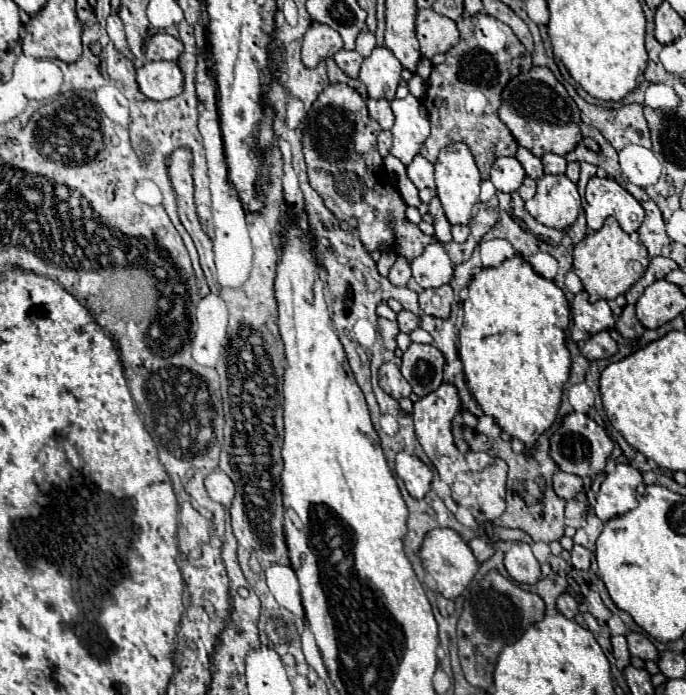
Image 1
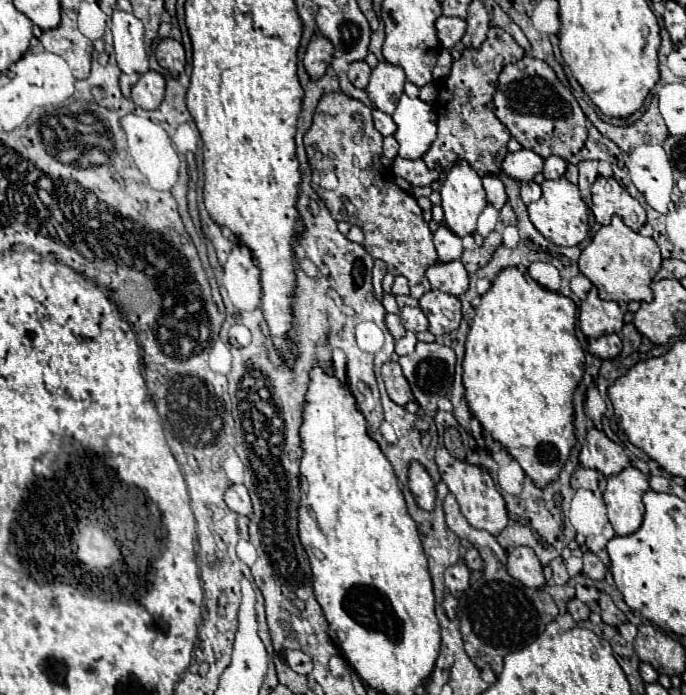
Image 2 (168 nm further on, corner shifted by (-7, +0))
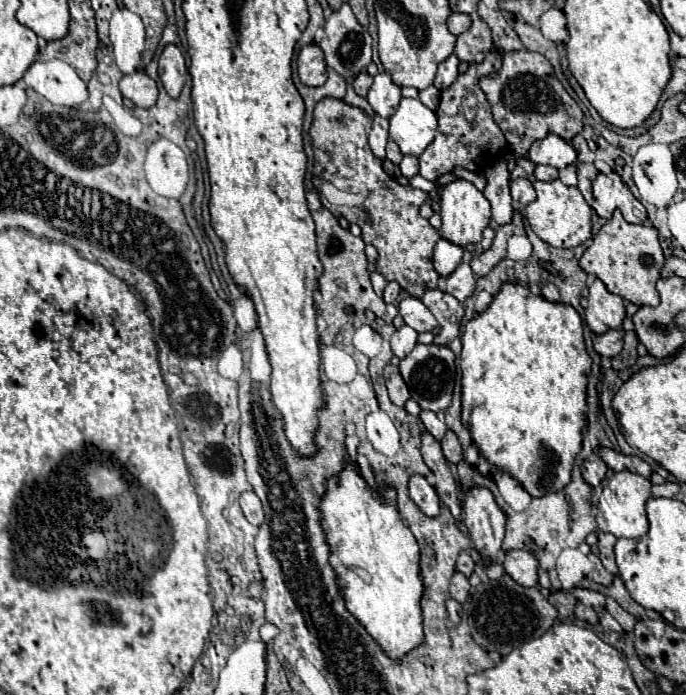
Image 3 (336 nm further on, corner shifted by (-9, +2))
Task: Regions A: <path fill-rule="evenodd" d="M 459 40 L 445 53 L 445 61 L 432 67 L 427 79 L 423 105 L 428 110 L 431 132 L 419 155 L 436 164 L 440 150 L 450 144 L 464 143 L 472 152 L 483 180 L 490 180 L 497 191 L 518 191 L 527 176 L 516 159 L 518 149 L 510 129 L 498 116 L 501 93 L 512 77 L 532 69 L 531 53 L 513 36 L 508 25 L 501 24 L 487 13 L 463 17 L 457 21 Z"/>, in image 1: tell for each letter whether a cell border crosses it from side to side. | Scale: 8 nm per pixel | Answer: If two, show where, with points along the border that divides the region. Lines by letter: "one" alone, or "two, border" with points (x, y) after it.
A: two, border (514, 156), (499, 156), (490, 167), (490, 179)

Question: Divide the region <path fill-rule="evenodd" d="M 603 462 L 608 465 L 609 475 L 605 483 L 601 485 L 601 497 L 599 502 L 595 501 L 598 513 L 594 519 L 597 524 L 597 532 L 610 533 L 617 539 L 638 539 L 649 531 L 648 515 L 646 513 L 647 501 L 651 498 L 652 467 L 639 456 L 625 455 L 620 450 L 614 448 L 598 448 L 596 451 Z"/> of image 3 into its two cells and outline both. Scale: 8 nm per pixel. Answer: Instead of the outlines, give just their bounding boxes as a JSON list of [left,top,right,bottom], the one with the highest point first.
[[596,448,654,479],[594,471,652,539]]

